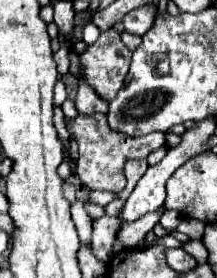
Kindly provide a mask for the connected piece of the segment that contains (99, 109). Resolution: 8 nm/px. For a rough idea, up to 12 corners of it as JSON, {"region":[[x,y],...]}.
{"region":[[80,80],[76,110],[80,114],[102,114],[108,102]]}

